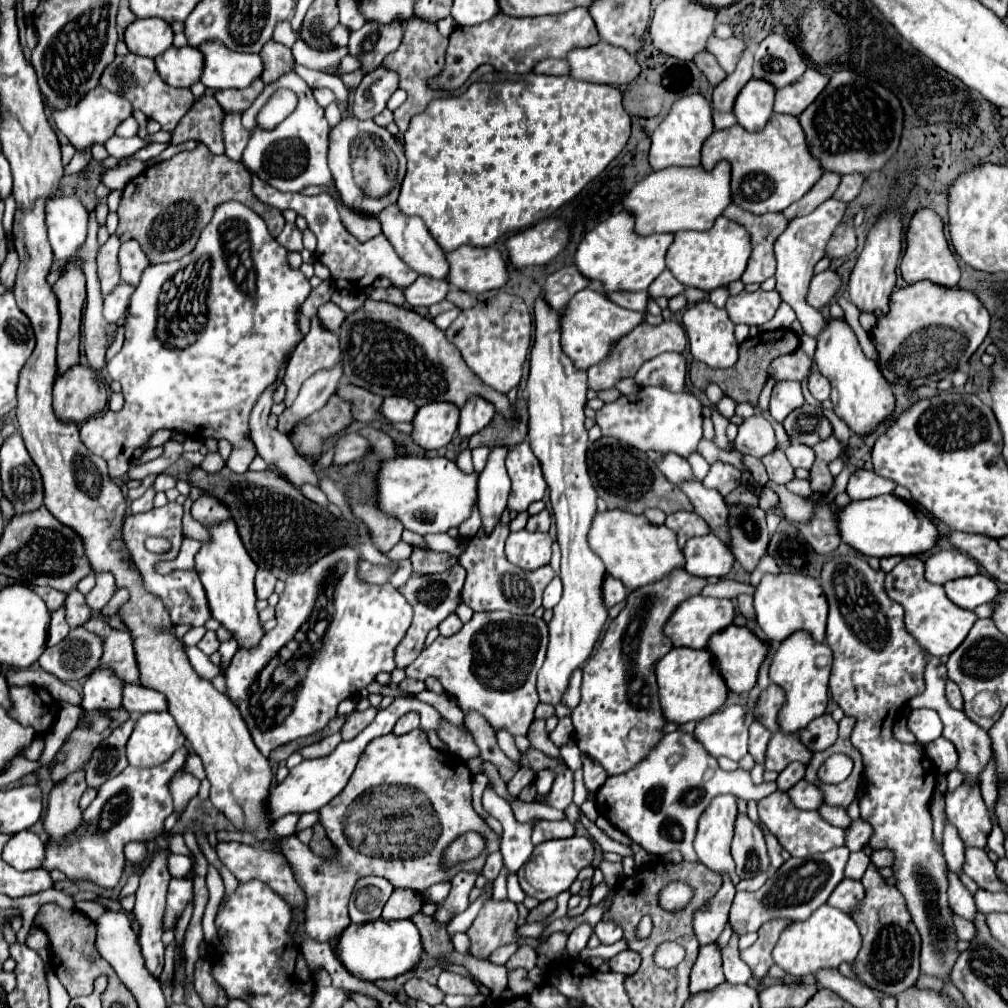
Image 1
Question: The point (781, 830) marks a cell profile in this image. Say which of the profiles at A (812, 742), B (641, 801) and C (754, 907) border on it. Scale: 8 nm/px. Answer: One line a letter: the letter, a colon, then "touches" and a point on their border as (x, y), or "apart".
A: apart
B: touches (767, 795)
C: touches (818, 852)

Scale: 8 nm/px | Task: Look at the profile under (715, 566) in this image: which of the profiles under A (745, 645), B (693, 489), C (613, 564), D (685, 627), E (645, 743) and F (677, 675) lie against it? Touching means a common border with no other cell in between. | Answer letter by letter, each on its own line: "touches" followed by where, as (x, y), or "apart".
A: apart
B: touches (720, 538)
C: touches (684, 558)
D: apart
E: touches (693, 574)
F: apart

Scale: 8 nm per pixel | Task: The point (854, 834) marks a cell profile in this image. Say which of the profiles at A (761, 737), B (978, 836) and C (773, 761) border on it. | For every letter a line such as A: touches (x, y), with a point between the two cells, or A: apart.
A: apart
B: apart
C: apart

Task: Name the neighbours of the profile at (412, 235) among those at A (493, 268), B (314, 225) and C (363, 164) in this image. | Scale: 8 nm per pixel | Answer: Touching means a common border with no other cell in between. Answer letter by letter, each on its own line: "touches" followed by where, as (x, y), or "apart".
A: touches (449, 266)
B: touches (399, 255)
C: touches (385, 208)

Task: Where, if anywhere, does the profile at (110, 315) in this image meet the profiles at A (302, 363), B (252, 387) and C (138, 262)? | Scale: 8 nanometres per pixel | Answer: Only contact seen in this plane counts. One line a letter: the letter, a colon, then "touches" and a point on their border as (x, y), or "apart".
A: apart
B: touches (128, 304)
C: touches (128, 284)

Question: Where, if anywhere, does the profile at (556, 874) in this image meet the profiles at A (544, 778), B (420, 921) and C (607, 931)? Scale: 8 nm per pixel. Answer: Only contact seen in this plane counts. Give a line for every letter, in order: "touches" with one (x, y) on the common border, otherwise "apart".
A: apart
B: apart
C: apart

